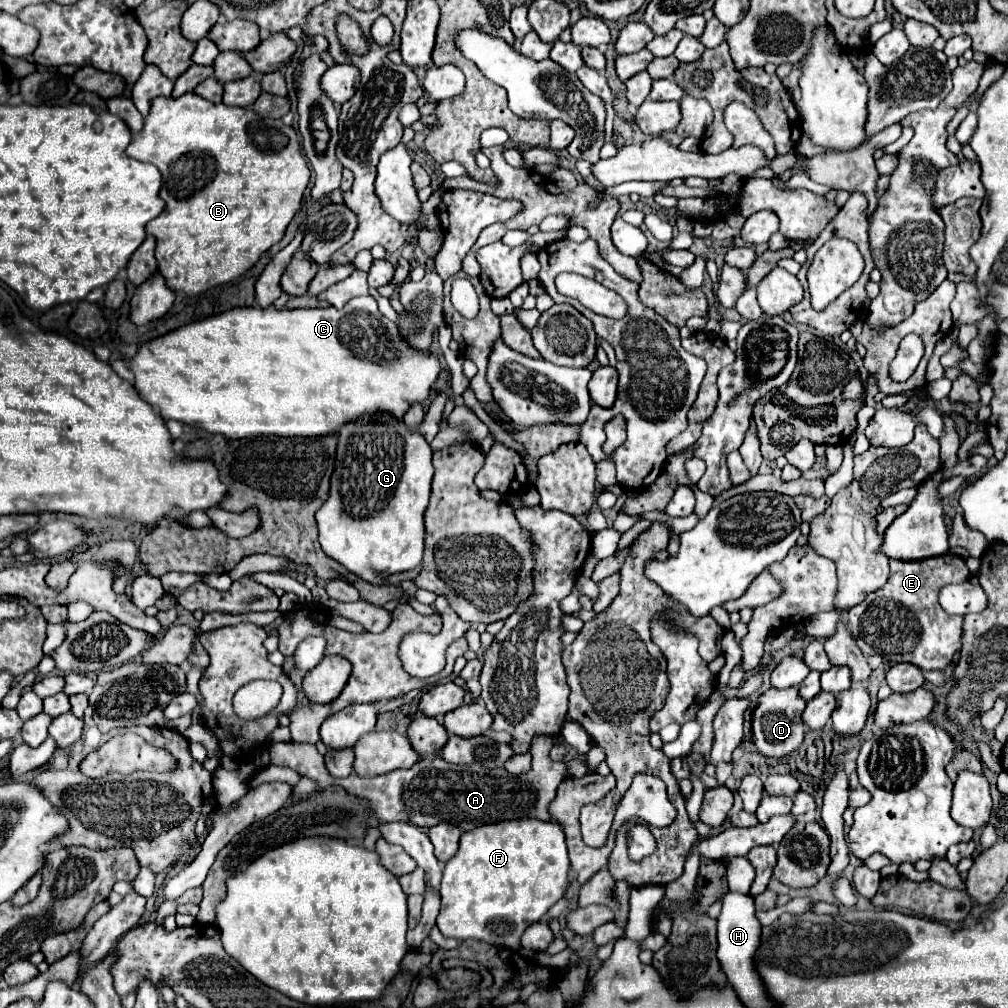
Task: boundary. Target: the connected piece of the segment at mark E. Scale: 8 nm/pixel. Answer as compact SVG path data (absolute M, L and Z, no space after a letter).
M945 554L917 562L891 560L889 568L887 584L849 610L847 624L851 622L851 636L863 654L869 654L873 646L891 664L907 662L921 670L943 670L961 648L963 618L945 614L937 602L937 594L945 584L969 580L971 572L965 560Z

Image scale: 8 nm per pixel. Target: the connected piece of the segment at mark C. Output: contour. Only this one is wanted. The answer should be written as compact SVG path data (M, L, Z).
M357 296L351 302L347 302L347 306L341 310L337 310L333 306L313 308L313 310L311 308L307 308L307 310L275 310L271 306L267 310L261 310L261 308L253 306L253 308L233 308L229 312L191 322L187 326L177 328L175 332L169 332L161 338L145 342L139 348L137 356L131 360L131 372L135 374L135 390L153 408L159 406L159 412L163 418L173 418L173 420L179 420L183 424L197 426L209 434L221 434L227 440L243 440L243 438L253 438L253 436L263 436L263 434L275 434L275 436L287 436L287 438L293 438L293 436L315 438L315 436L337 434L345 422L355 422L355 418L361 418L363 414L375 414L379 410L395 414L395 418L401 420L411 404L427 400L427 396L431 394L431 390L441 374L441 364L439 364L437 354L433 354L431 350L411 348L405 342L405 338L399 334L397 324L379 312L373 296Z

